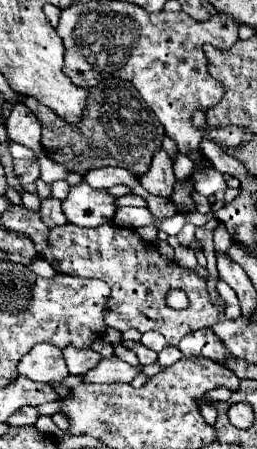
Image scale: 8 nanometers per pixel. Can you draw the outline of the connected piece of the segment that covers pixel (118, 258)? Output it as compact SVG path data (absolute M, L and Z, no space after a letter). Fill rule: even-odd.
M67 223L63 227L55 227L51 229L49 235L49 245L43 251L43 259L57 271L57 273L67 273L67 275L77 275L77 277L97 277L101 281L105 281L111 287L111 299L106 302L104 309L104 320L107 327L119 329L121 333L127 329L137 329L139 333L147 333L147 331L157 331L161 333L169 345L179 345L179 341L197 329L205 329L217 323L219 311L213 305L205 281L199 279L193 271L177 265L175 261L165 259L157 247L145 239L141 239L137 235L135 229L127 229L127 227L119 227L113 223L105 223L101 227L95 229L85 229L73 223ZM169 289L181 289L187 293L189 297L189 307L187 309L171 309L167 305L167 293Z

